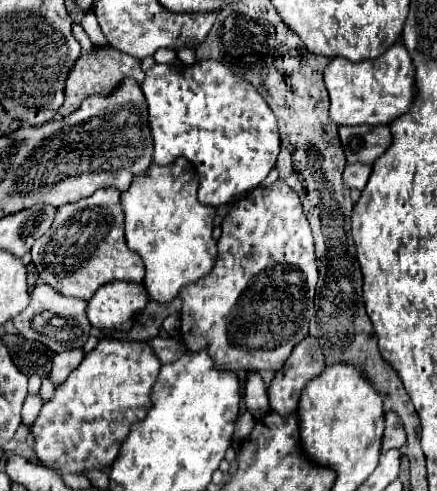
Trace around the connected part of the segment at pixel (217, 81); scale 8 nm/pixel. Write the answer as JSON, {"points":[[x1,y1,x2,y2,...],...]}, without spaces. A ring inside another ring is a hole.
{"points":[[198,60,192,66,182,64,182,68,176,68,174,64,154,64,150,70,146,70,142,92,148,102,148,122,154,138,154,162,166,166,178,156,188,158,200,174,200,202,214,208,234,202,250,188,256,188,274,168,280,150,276,118,260,92,248,80,236,76,224,62]]}

